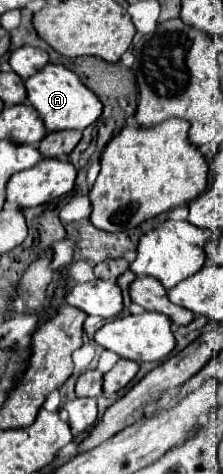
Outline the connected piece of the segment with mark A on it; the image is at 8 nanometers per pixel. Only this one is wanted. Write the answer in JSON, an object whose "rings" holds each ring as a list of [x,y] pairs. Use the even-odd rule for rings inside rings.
{"rings":[[[48,63],[42,71],[26,79],[26,91],[28,101],[40,113],[48,131],[62,131],[62,129],[84,131],[102,115],[102,103],[98,101],[98,97],[86,85],[80,83],[76,73],[72,73],[62,65]]]}

